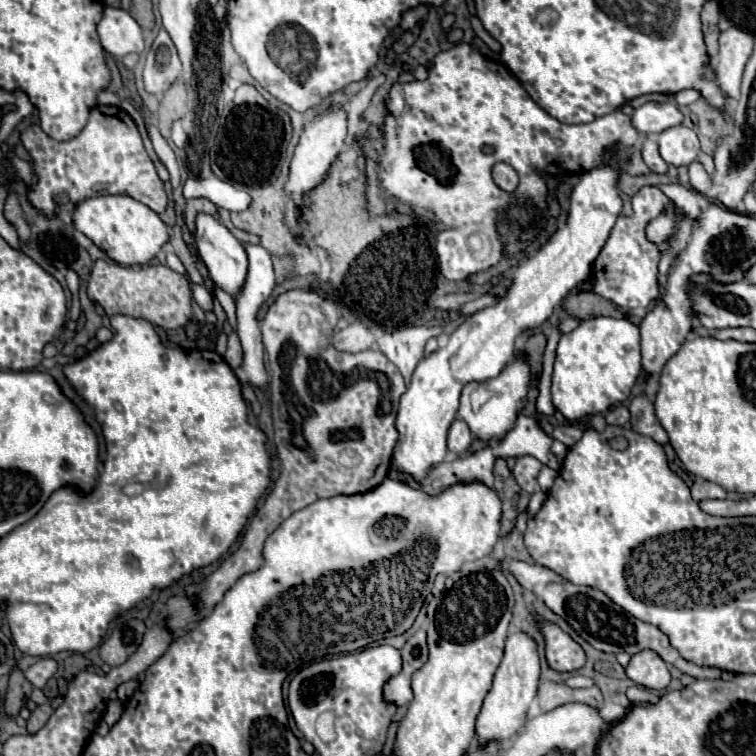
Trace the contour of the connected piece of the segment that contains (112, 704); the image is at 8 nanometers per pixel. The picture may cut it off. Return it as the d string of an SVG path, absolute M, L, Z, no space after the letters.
M115 699L115 701L109 701L107 703L107 709L105 709L105 721L107 721L107 725L111 727L113 723L117 723L117 719L121 717L121 713L123 713L123 703L119 701L119 699Z

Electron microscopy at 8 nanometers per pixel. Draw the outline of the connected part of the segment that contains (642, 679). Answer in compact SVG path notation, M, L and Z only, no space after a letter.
M651 649L635 653L625 667L625 675L647 689L665 689L671 681L667 663Z

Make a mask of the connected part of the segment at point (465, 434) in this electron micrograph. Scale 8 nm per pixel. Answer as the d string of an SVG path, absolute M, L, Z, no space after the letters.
M457 417L453 423L451 423L451 429L449 429L449 439L447 439L447 445L449 445L449 451L453 455L463 455L469 445L473 441L473 435L471 435L471 429L467 427L467 423Z

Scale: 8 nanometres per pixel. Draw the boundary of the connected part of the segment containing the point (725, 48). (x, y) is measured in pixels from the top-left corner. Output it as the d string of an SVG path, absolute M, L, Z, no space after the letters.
M729 27L719 37L719 55L715 63L715 77L719 89L733 99L739 99L741 75L749 55L753 53L753 37L739 27Z

